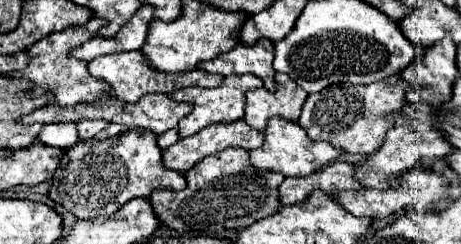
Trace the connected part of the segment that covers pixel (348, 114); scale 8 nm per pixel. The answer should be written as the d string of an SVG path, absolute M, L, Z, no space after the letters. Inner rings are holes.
M400 75L368 83L368 85L330 85L320 93L308 95L298 125L308 133L312 141L328 141L336 149L354 155L370 155L378 151L384 135L390 127L388 115L400 111L406 105L406 81Z

